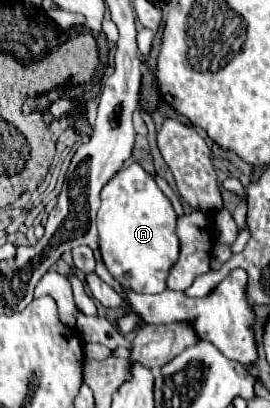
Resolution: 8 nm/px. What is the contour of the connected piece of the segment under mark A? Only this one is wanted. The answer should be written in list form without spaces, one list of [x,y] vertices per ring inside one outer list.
[[[136,162],[124,166],[102,188],[102,204],[98,210],[98,234],[102,262],[108,272],[124,286],[144,294],[166,290],[166,278],[178,260],[176,212],[172,202],[158,188],[156,180]]]

